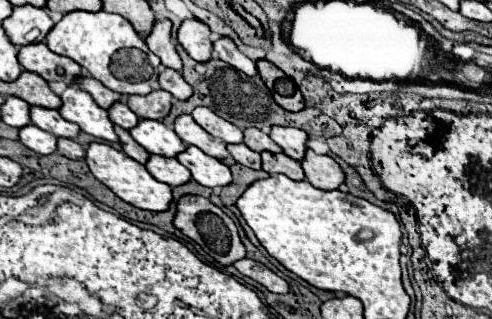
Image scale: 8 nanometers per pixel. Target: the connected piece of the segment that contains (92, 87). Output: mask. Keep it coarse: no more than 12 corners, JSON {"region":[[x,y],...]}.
{"region":[[90,76],[76,78],[98,106],[110,108],[122,94],[108,90]]}

